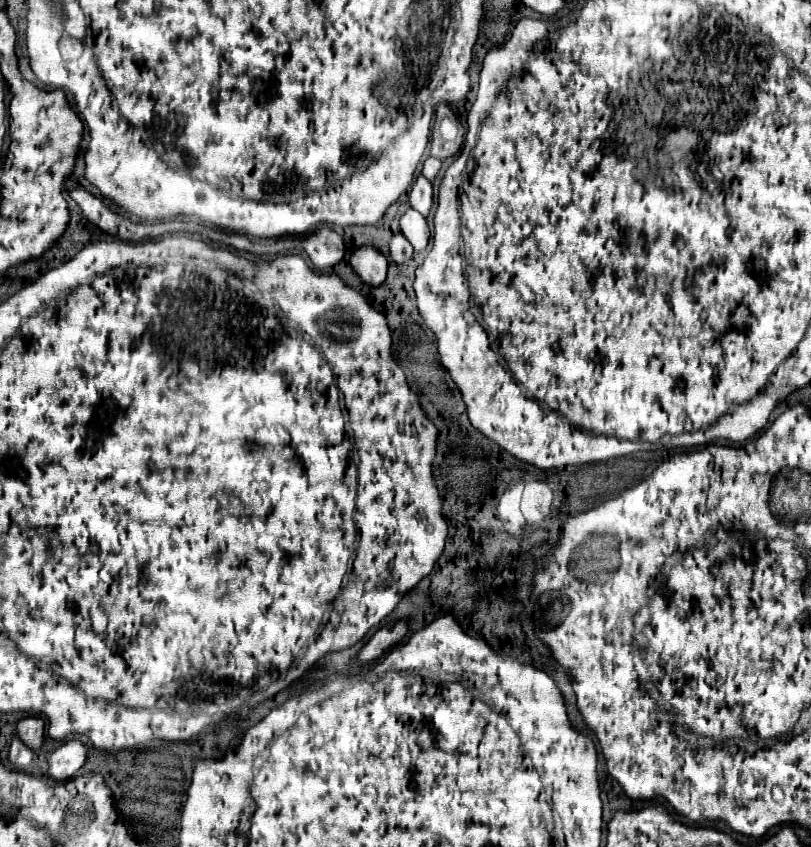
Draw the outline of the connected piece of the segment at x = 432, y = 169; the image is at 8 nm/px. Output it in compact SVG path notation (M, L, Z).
M428 157L428 159L424 161L424 167L422 167L422 175L424 175L426 179L434 181L434 179L436 179L436 175L438 175L438 171L440 171L440 167L442 167L442 161L440 161L440 159Z

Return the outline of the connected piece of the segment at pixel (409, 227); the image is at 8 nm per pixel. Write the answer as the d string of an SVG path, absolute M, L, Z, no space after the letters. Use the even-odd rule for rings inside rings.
M408 209L402 219L400 219L400 229L404 233L404 237L412 243L414 251L424 251L426 245L428 245L428 239L430 239L430 233L428 233L428 223L426 219L416 211L416 209Z

